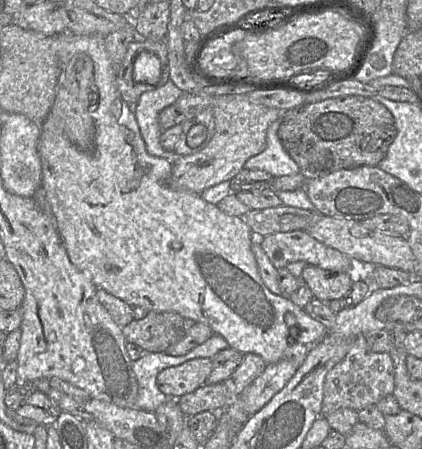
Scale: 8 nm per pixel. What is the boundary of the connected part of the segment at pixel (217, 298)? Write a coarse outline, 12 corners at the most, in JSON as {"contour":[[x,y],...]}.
{"contour":[[69,32],[94,148],[41,126],[70,261],[148,312],[280,361],[326,329],[258,272],[256,237],[168,184],[105,37]]}

